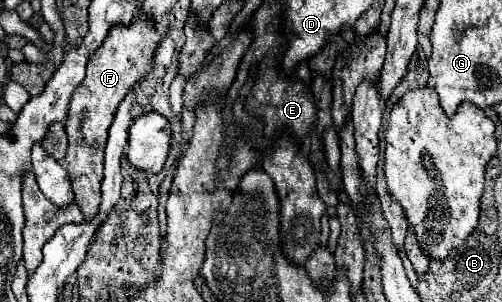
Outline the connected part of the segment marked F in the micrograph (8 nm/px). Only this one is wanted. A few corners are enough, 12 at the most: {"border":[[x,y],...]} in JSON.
{"border":[[144,16],[90,56],[68,118],[66,170],[84,220],[100,208],[104,144],[162,36]]}

